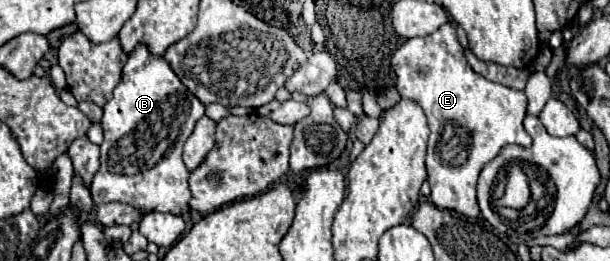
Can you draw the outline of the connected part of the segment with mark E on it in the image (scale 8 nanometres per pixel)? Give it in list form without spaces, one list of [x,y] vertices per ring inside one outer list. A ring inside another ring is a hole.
[[[446,22],[424,38],[406,40],[392,56],[392,68],[402,98],[416,100],[428,116],[430,140],[426,168],[432,186],[430,200],[438,208],[477,219],[480,208],[476,204],[476,180],[480,170],[492,162],[504,146],[516,144],[528,148],[532,144],[532,138],[522,126],[528,106],[526,94],[476,74],[466,62],[452,22]],[[456,128],[466,134],[460,136]]]

